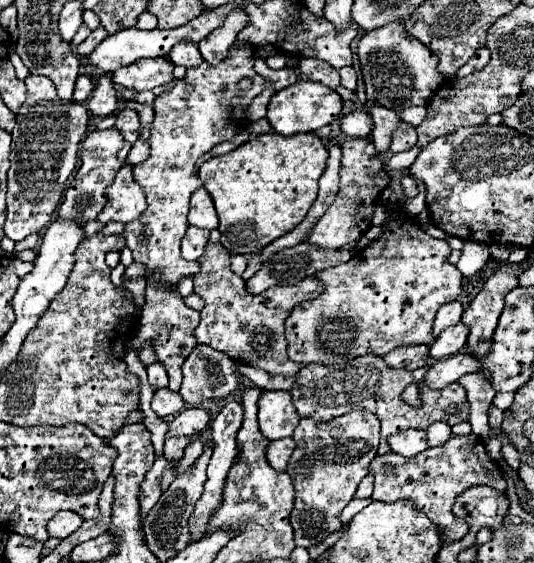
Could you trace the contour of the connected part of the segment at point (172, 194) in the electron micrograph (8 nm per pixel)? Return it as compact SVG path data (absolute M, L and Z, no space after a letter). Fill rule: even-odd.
M235 44L231 46L229 56L223 62L219 62L217 66L203 62L197 68L189 68L185 78L181 78L171 90L155 98L155 120L149 138L151 154L145 162L133 166L135 182L141 184L147 196L147 210L143 212L141 220L125 226L125 242L133 252L133 260L145 264L149 272L159 270L161 280L165 280L167 284L177 286L183 276L193 276L199 272L197 262L189 262L181 256L181 240L185 236L185 230L189 228L189 196L203 186L199 176L195 174L195 162L215 144L233 140L239 132L235 124L229 122L229 118L221 114L209 116L209 104L251 104L251 100L263 88L263 78L255 72L253 62L251 44ZM245 76L249 76L253 84L249 90L239 90L237 82Z

